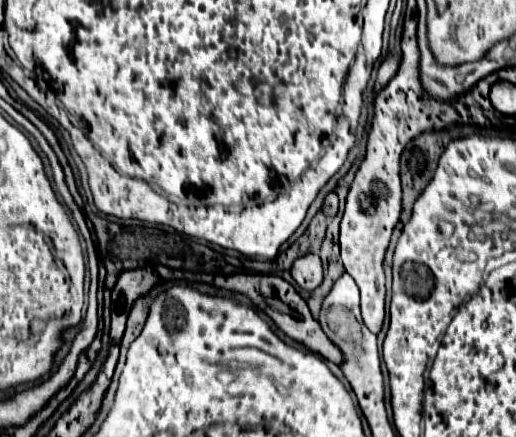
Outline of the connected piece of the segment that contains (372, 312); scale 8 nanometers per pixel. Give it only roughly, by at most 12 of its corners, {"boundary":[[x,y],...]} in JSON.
{"boundary":[[417,33],[375,99],[367,155],[341,219],[341,261],[379,333],[383,259],[401,219],[399,157],[459,123],[419,83]]}

